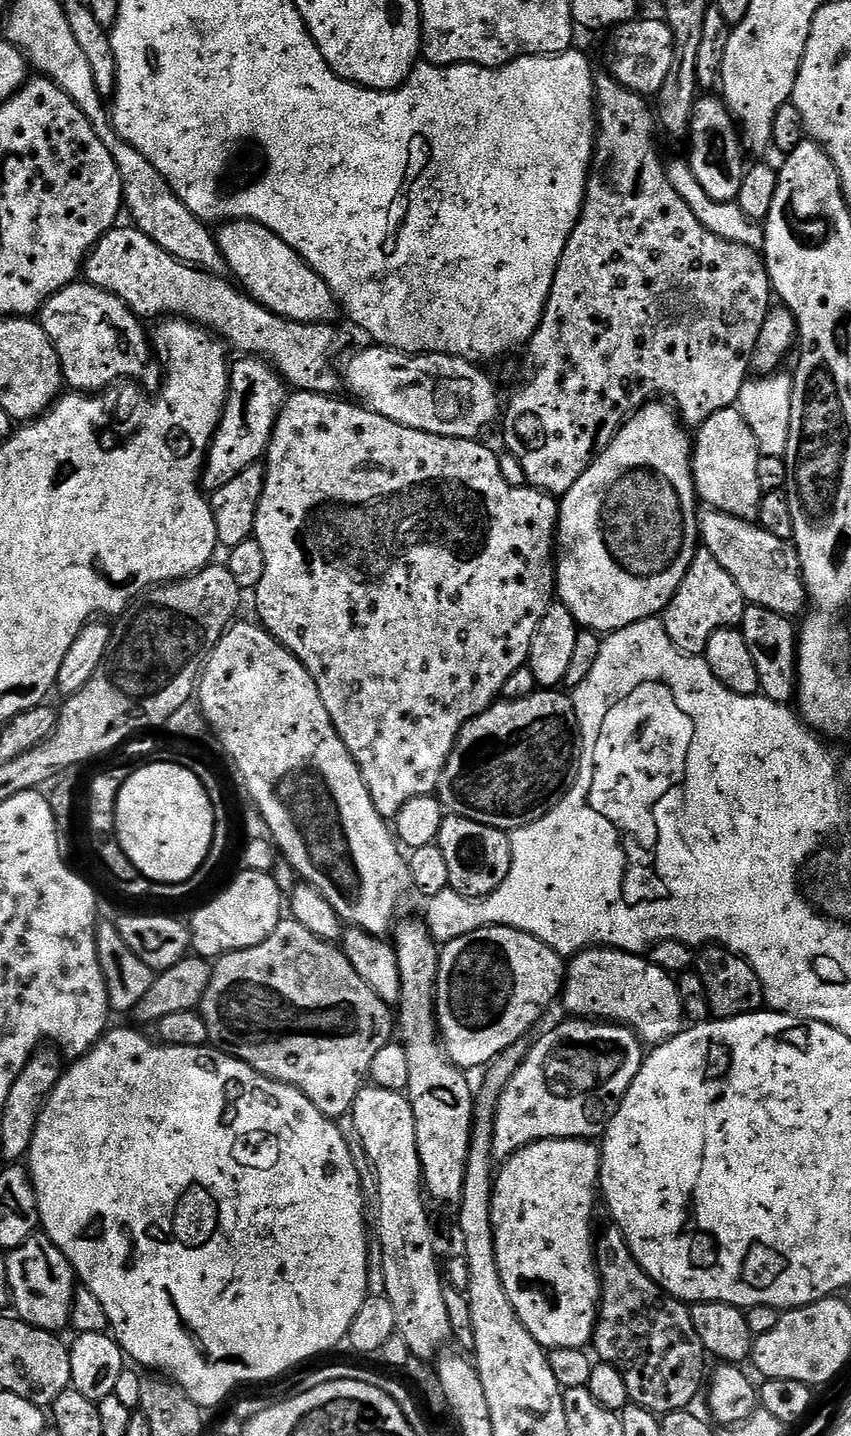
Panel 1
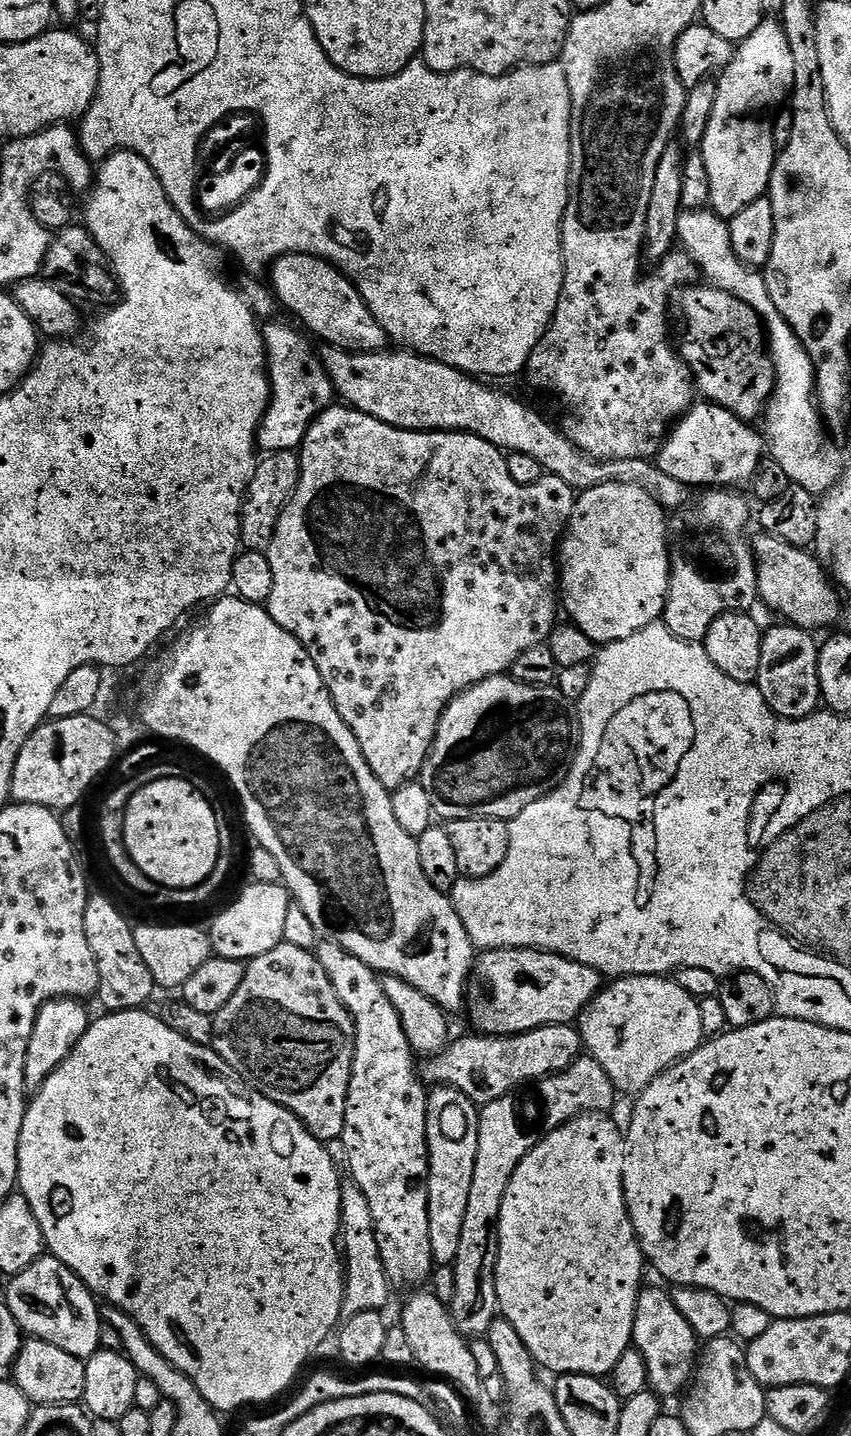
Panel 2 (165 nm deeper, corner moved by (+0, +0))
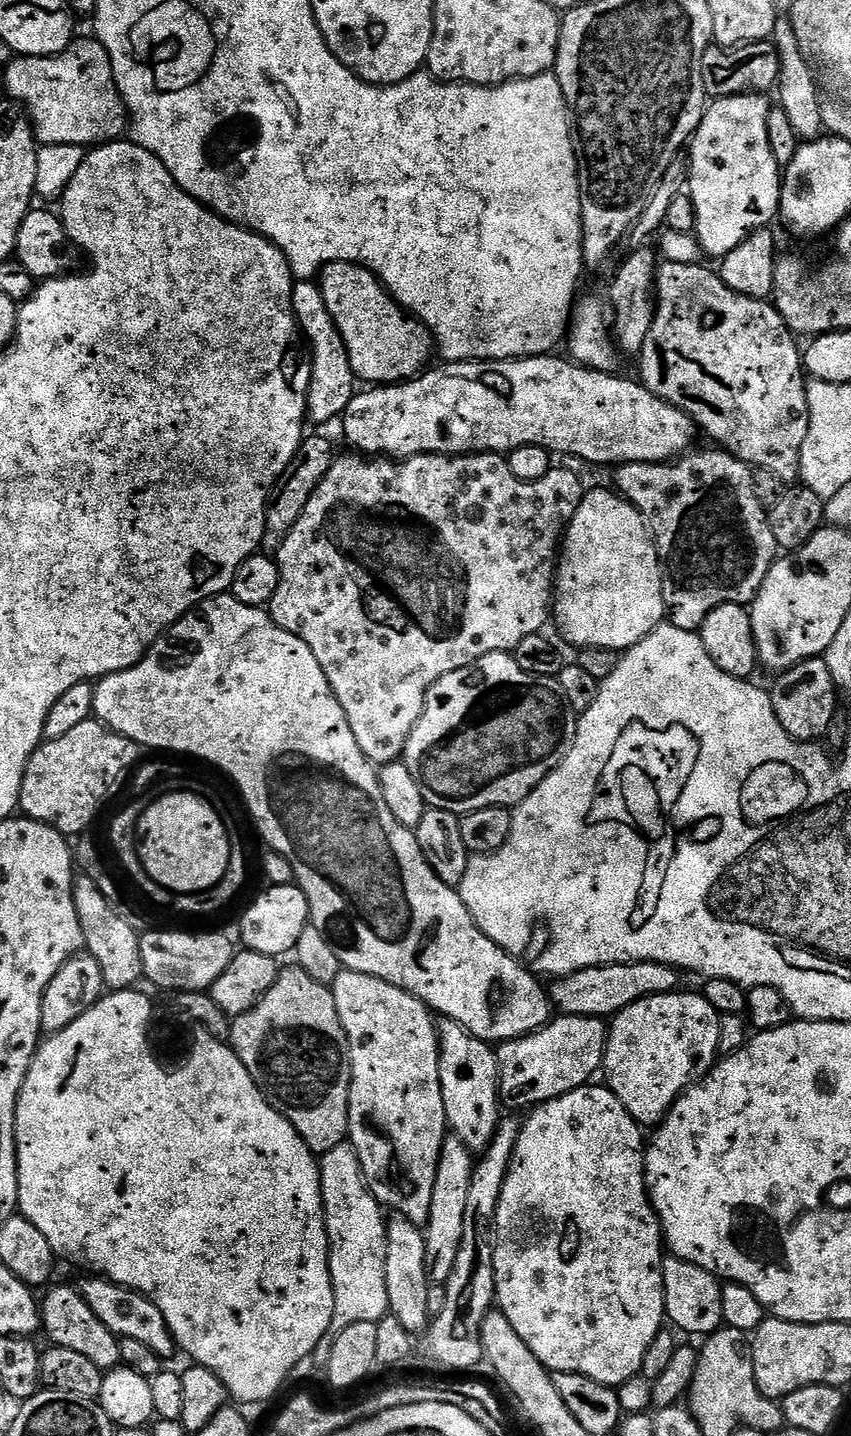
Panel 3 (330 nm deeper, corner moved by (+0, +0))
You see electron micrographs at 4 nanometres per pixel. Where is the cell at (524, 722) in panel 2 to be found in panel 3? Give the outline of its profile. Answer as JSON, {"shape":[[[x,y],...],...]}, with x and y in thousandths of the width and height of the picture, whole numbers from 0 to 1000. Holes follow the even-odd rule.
{"shape":[[[582,454],[562,458],[552,464],[543,464],[543,467],[533,467],[529,469],[515,472],[515,475],[510,475],[510,478],[505,478],[496,492],[496,500],[491,500],[486,508],[482,508],[482,514],[475,520],[472,531],[482,536],[482,539],[486,539],[486,545],[491,545],[491,550],[496,550],[496,556],[503,563],[529,564],[537,567],[556,565],[557,564],[571,564],[572,563],[602,564],[605,563],[608,560],[612,560],[663,529],[663,526],[667,524],[667,521],[672,518],[673,509],[675,497],[658,482],[657,476],[642,471],[618,469],[618,467],[613,467],[613,464],[609,464],[602,454]]]}

